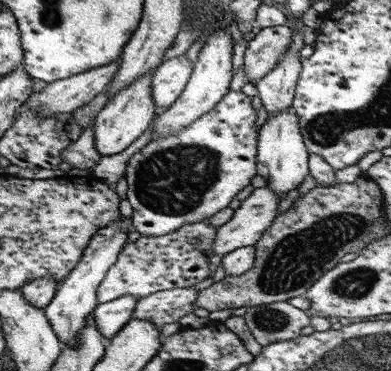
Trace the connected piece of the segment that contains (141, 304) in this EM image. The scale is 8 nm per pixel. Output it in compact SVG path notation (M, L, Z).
M192 286L162 290L137 299L132 318L135 320L149 320L157 326L171 324L185 314L192 312L194 300L199 290Z

